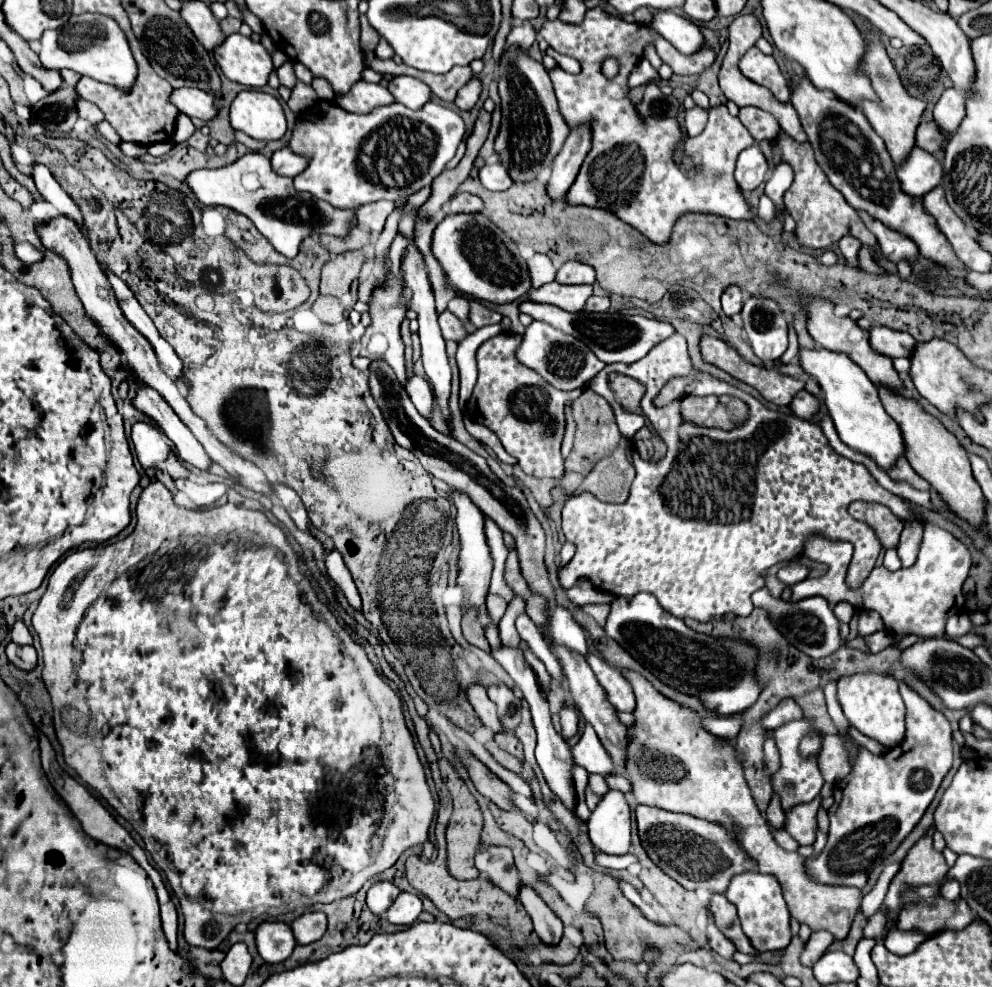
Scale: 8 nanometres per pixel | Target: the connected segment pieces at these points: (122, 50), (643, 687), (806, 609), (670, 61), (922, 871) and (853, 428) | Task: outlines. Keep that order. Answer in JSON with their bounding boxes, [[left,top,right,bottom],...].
[[40,14,138,92],[622,670,862,940],[752,588,840,658],[540,8,794,244],[886,836,948,908],[798,348,904,470]]

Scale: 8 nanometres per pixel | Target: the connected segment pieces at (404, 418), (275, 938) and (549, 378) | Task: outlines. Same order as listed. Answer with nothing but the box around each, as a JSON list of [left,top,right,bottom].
[[370,362,554,608],[256,920,296,964],[516,322,606,390]]

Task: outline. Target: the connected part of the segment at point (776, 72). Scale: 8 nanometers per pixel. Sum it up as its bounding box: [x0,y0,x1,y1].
[738,46,790,104]

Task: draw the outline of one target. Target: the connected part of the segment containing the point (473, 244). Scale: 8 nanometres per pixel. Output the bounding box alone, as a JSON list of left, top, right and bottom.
[432,214,532,302]

